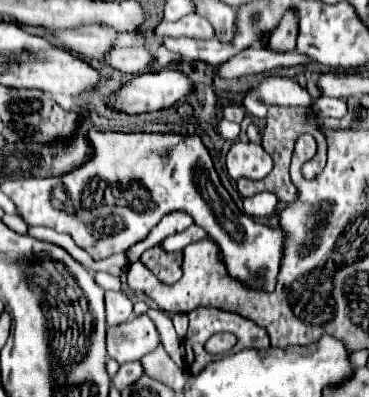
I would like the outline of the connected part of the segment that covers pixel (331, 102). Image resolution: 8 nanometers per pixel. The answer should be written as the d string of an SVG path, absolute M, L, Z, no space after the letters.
M319 98L315 102L315 114L319 116L319 120L325 118L343 118L349 112L349 106L345 100L337 100L337 98Z

